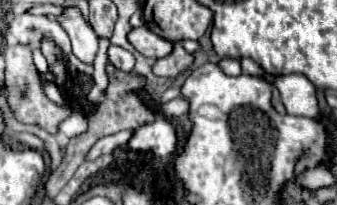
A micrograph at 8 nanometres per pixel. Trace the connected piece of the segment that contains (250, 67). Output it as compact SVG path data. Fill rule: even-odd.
M242 58L242 60L240 60L240 64L242 64L242 72L244 72L244 74L260 76L260 78L266 78L266 80L270 80L270 82L274 80L274 78L272 78L270 74L266 74L266 72L264 72L264 70L262 70L262 68L252 60L252 58Z

